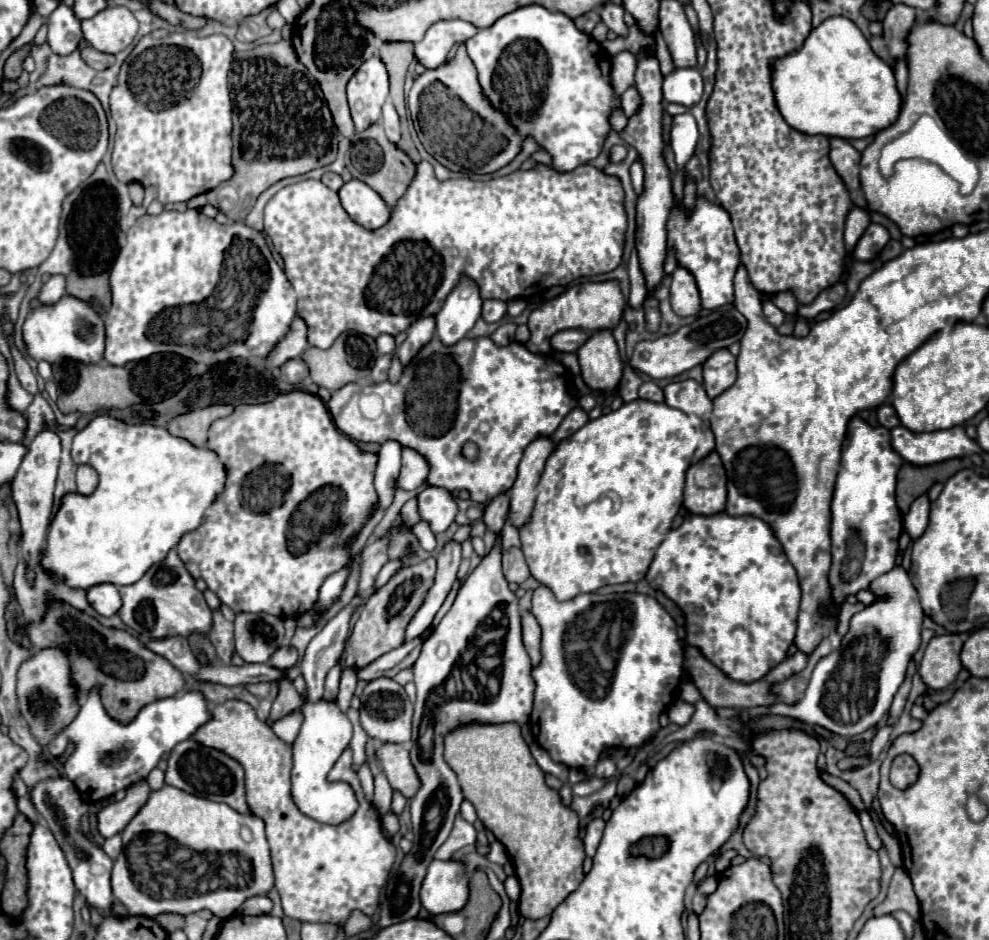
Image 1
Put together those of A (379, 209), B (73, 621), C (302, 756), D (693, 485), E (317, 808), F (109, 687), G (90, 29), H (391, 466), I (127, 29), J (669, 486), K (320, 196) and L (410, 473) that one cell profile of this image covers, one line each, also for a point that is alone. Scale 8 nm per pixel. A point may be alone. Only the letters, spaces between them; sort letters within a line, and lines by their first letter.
A
B F
C E
D
G I
H
J
K
L

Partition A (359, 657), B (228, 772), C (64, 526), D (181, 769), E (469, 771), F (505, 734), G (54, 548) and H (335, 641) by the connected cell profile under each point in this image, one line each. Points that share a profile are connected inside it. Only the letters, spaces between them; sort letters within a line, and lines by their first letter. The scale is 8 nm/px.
A
B D
C G
E F
H

